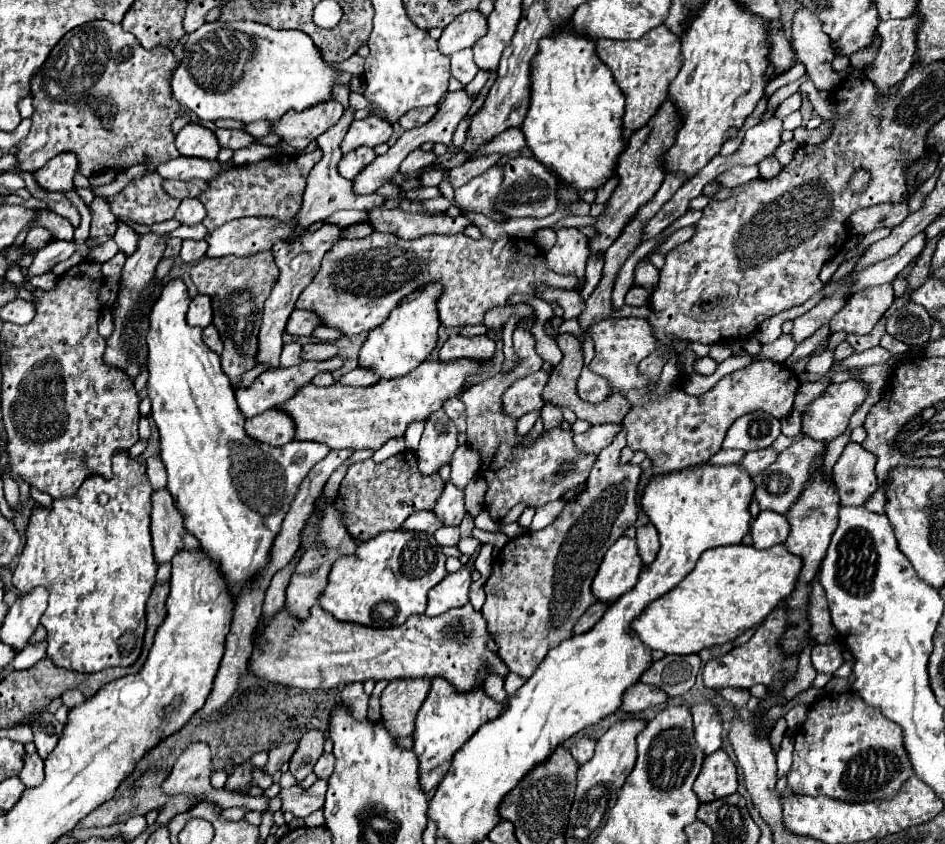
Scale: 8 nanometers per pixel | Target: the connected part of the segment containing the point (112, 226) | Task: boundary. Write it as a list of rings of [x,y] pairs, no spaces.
[[[95,198],[91,204],[91,232],[89,238],[95,238],[95,242],[105,244],[109,238],[113,238],[115,230],[117,230],[117,222],[115,216],[109,210],[109,204],[105,202],[105,198]]]

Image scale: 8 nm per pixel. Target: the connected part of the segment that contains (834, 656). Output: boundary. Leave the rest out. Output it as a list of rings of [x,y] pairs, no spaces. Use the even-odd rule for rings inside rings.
[[[837,642],[833,644],[815,644],[811,650],[811,662],[817,672],[833,674],[843,664],[843,652]]]

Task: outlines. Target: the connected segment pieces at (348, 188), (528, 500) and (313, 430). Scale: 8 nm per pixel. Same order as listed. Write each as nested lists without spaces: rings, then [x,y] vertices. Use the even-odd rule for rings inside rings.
[[[345,108],[341,120],[327,132],[323,132],[319,138],[317,138],[317,144],[319,148],[323,150],[323,158],[321,162],[311,170],[309,174],[309,180],[307,180],[307,188],[305,188],[305,196],[303,196],[303,206],[297,214],[297,224],[295,224],[295,234],[291,234],[289,240],[297,240],[313,222],[319,222],[319,220],[325,220],[329,214],[333,214],[335,210],[343,210],[343,208],[353,208],[353,210],[369,210],[369,208],[375,208],[375,206],[381,206],[383,202],[387,202],[387,198],[379,196],[379,194],[367,194],[367,196],[359,196],[353,192],[353,186],[349,184],[349,180],[345,180],[339,172],[337,172],[337,162],[341,160],[341,150],[339,150],[339,142],[343,140],[343,136],[347,134],[351,122],[353,122],[353,114],[355,114],[355,108]]]
[[[517,328],[513,334],[513,344],[515,352],[521,358],[521,364],[511,374],[497,374],[461,394],[461,400],[467,408],[467,444],[481,456],[481,470],[489,484],[489,490],[485,494],[485,508],[493,520],[501,520],[519,502],[537,508],[561,498],[565,490],[587,480],[591,466],[597,460],[597,454],[585,454],[575,446],[571,430],[561,428],[553,428],[541,434],[529,448],[523,446],[523,436],[517,436],[515,432],[517,420],[505,416],[501,410],[501,396],[517,378],[537,372],[543,366],[543,360],[535,352],[537,340],[529,330]]]
[[[455,360],[455,362],[423,362],[411,374],[379,380],[369,388],[339,386],[319,388],[313,384],[303,386],[293,398],[277,406],[291,416],[295,424],[295,440],[303,442],[321,442],[331,450],[351,448],[351,450],[379,450],[389,438],[403,436],[407,426],[415,420],[425,420],[429,414],[439,410],[443,402],[451,396],[457,396],[467,376],[477,374],[487,364],[473,360]]]

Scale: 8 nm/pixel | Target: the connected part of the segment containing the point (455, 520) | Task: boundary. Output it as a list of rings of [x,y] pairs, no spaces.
[[[447,482],[441,498],[437,500],[435,514],[437,514],[447,526],[459,526],[461,520],[463,520],[463,516],[467,514],[465,502],[463,502],[463,490],[457,488],[453,482]]]

